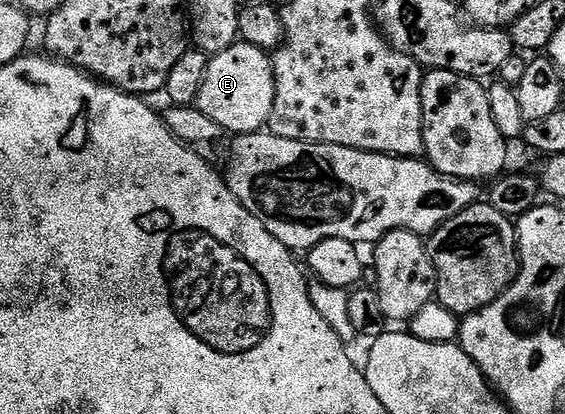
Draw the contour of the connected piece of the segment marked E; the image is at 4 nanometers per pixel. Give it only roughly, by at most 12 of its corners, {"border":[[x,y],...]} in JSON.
{"border":[[236,40],[210,55],[197,105],[228,135],[268,125],[272,55]]}

